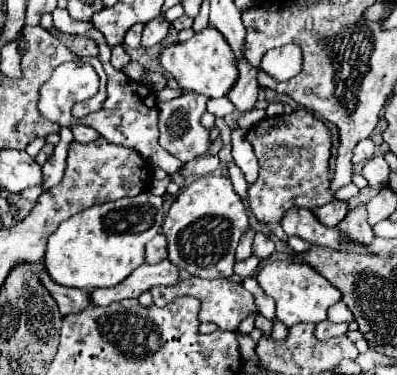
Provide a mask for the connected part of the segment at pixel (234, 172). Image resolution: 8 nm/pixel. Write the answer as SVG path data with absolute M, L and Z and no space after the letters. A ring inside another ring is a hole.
M232 161L232 163L228 165L228 171L230 171L230 181L232 181L232 185L234 185L236 193L238 193L242 199L246 199L246 189L248 189L248 183L246 183L246 179L244 179L244 175L242 175L240 167Z

